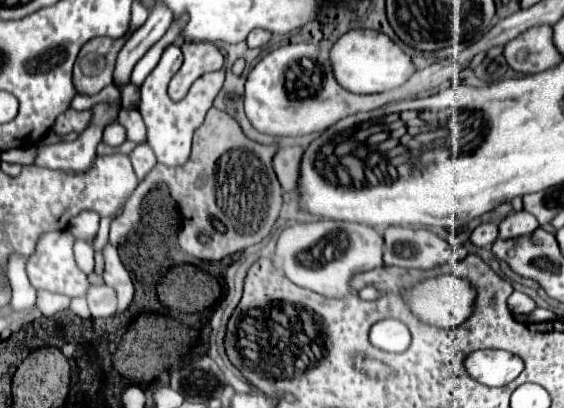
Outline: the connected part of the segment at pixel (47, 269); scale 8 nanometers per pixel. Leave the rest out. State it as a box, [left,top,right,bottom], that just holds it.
[28,230,88,296]

